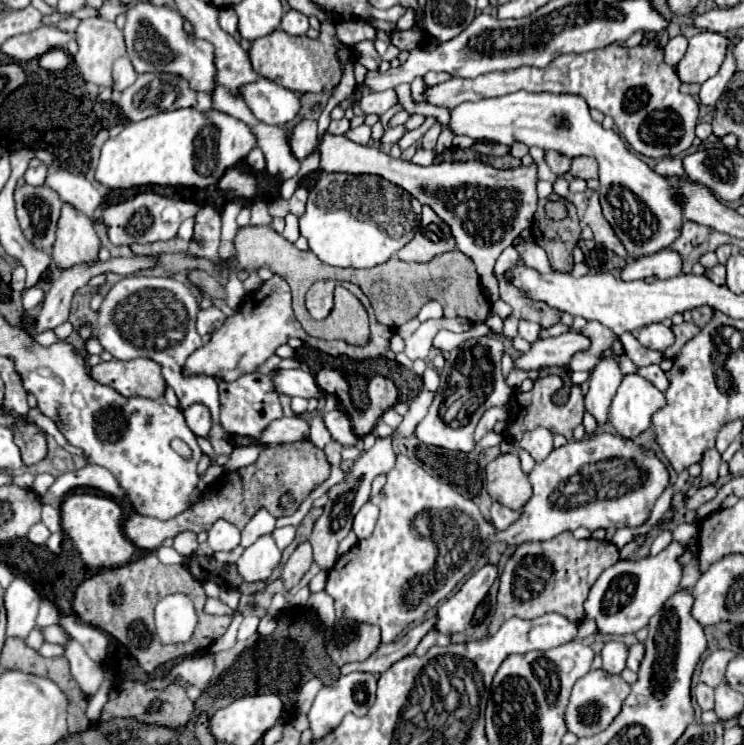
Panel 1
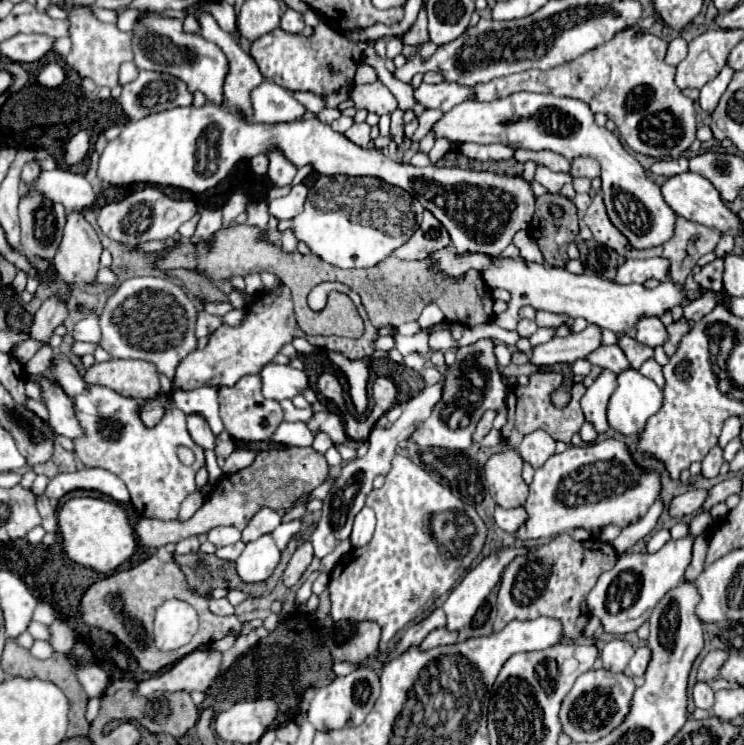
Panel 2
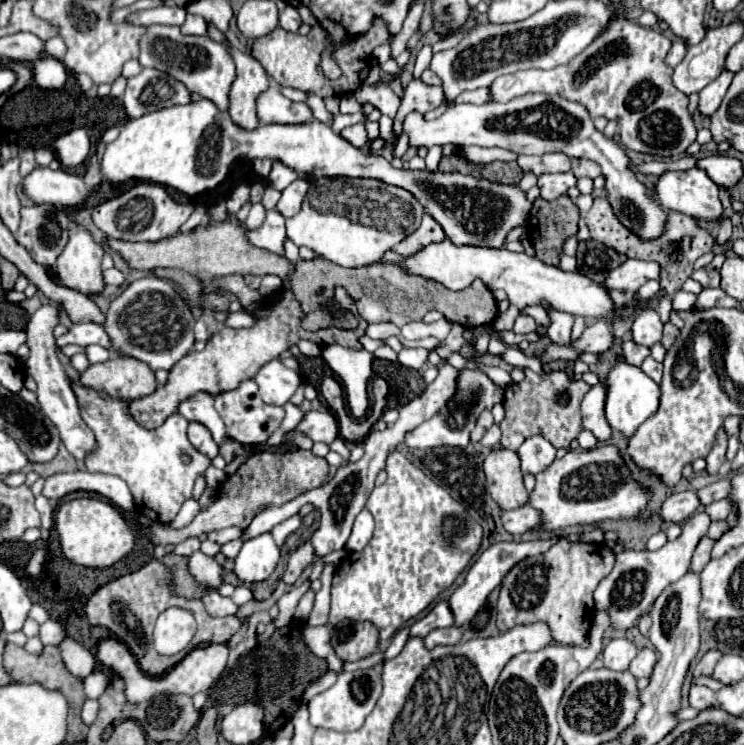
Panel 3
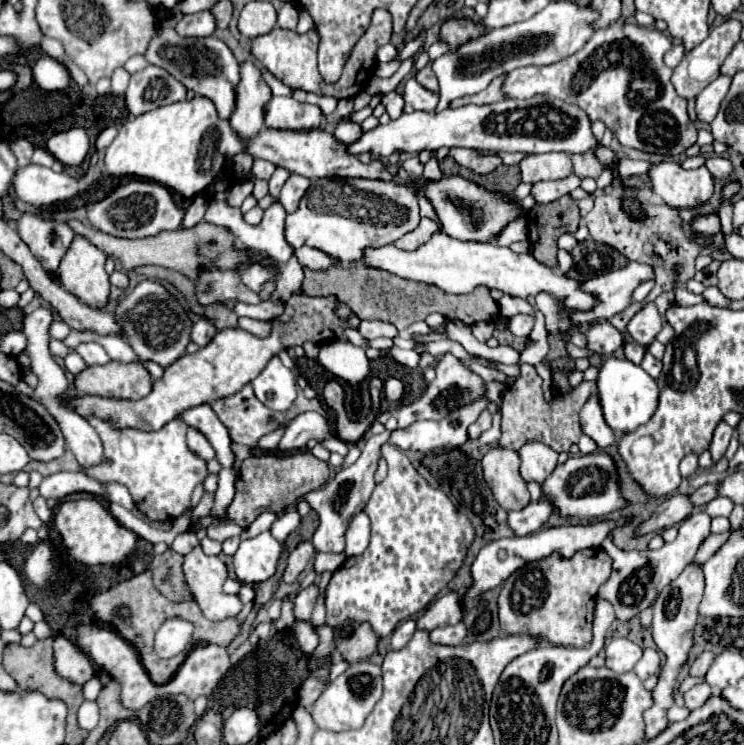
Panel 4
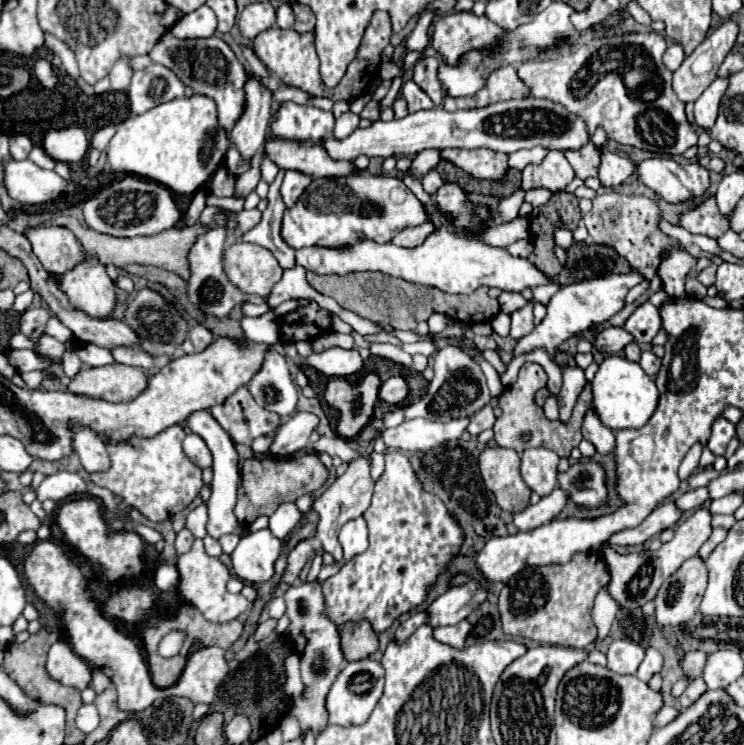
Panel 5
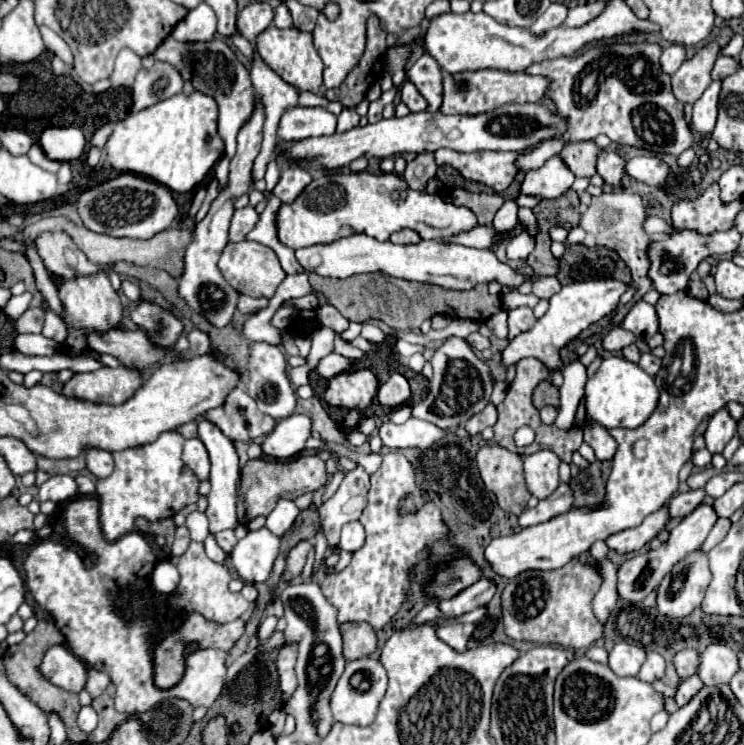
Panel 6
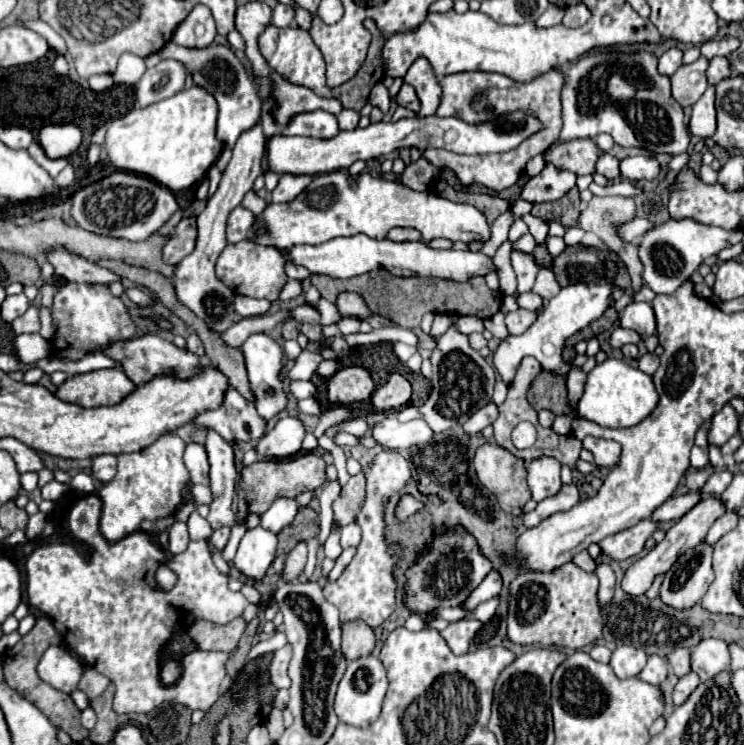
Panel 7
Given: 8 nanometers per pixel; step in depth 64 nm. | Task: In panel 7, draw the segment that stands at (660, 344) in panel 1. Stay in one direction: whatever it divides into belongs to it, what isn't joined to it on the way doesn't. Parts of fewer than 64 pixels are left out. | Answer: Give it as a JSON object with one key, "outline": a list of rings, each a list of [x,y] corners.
{"outline":[[[632,302],[620,314],[620,326],[640,332],[642,338],[656,334],[656,320],[654,320],[652,306],[646,302]]]}

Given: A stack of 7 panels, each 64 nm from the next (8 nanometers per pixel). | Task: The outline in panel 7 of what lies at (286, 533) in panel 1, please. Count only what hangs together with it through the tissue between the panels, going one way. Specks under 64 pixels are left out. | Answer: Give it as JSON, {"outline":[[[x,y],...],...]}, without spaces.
{"outline":[[[276,498],[272,506],[260,514],[260,526],[270,532],[280,532],[284,526],[288,526],[298,512],[298,504],[294,498]]]}

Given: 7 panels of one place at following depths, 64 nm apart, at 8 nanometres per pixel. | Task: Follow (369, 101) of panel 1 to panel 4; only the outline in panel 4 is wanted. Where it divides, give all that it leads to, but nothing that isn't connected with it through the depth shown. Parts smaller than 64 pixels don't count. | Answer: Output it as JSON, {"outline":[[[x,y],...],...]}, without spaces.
{"outline":[[[390,92],[388,96],[384,96],[382,102],[386,104],[386,112],[390,114],[392,120],[396,120],[404,114],[404,98],[398,92]]]}

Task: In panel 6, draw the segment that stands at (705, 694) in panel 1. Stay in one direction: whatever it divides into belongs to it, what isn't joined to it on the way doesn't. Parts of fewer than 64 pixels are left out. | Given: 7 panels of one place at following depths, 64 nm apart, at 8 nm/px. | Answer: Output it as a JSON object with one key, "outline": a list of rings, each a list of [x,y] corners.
{"outline":[[[690,676],[690,678],[686,678],[686,680],[682,680],[680,684],[678,684],[678,690],[676,690],[676,696],[674,696],[674,700],[676,700],[676,704],[678,706],[684,706],[684,704],[688,704],[688,700],[702,688],[704,684],[702,684],[702,680],[700,680],[700,676]]]}

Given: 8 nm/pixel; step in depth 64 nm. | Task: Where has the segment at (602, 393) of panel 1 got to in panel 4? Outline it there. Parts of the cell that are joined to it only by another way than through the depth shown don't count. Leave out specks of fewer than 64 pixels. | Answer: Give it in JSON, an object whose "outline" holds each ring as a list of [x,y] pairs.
{"outline":[[[596,394],[590,396],[590,400],[580,410],[580,424],[582,424],[582,432],[590,436],[598,444],[598,448],[604,450],[616,442],[612,428],[608,428],[608,424],[602,418],[600,402],[596,400]]]}

